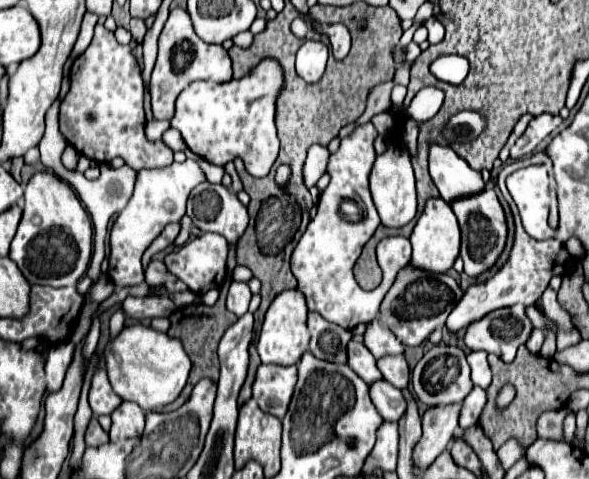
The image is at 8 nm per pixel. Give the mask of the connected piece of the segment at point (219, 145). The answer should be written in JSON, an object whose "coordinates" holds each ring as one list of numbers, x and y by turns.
{"coordinates":[[265,57,245,77,227,83,195,81,177,99,171,127,179,129,187,147,213,165,225,165,241,157,253,177,265,177,279,151,275,129,275,103,285,85,285,73,277,59]]}

